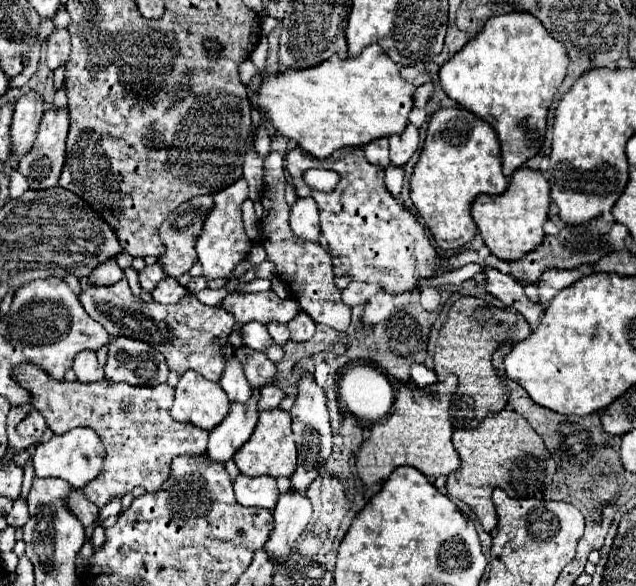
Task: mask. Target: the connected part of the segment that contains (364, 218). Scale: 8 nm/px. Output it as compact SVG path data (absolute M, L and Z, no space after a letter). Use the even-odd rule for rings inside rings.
M295 147L285 157L285 169L293 179L297 195L299 197L313 197L317 201L319 215L321 215L321 231L323 231L323 237L329 241L329 255L333 259L333 273L335 275L351 275L353 281L381 283L385 293L405 293L405 291L413 291L419 279L425 279L425 277L431 277L433 273L439 273L439 269L435 269L439 265L439 257L437 257L435 249L431 247L421 223L405 207L401 207L399 201L395 201L387 193L387 189L383 185L383 169L375 169L375 165L367 163L367 159L363 157L363 149L341 149L341 151L335 151L327 159L317 159L317 157L311 157L309 153L305 153L303 149ZM311 167L337 171L339 173L337 187L329 193L321 193L321 191L311 189L303 181L303 173Z

